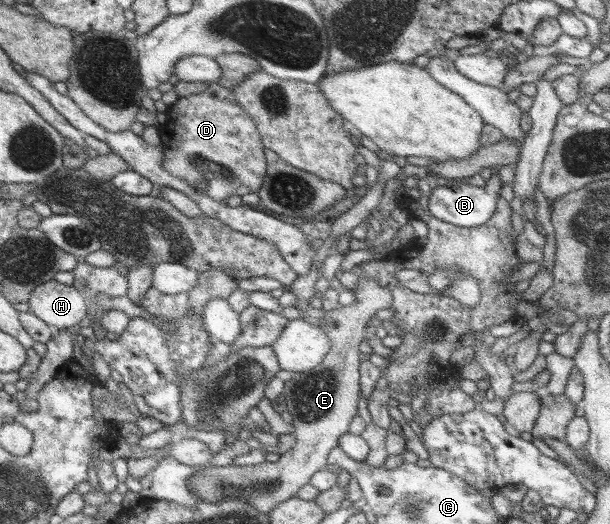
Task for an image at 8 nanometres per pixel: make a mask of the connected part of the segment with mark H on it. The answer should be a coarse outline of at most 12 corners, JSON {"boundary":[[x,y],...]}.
{"boundary":[[48,281],[33,289],[29,312],[59,331],[82,325],[86,299]]}

